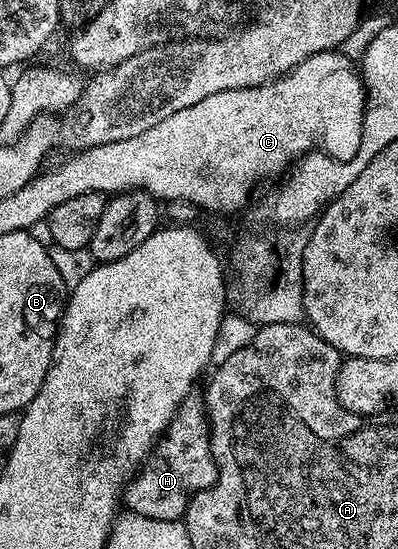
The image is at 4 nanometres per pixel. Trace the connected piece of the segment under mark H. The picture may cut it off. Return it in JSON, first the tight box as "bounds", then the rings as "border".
{"bounds":[125,394,218,520],"border":[[[191,394],[182,401],[153,452],[126,486],[125,507],[138,516],[153,520],[182,520],[192,497],[211,488],[218,479],[218,468],[210,449],[210,422],[203,401],[199,397],[197,400],[196,396]]]}

